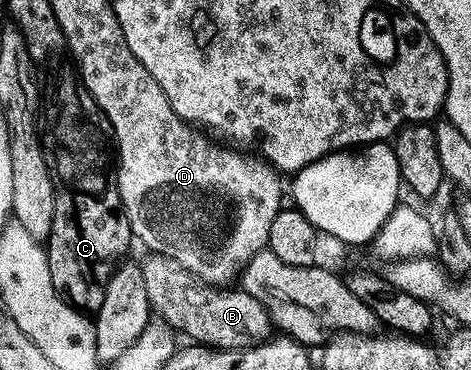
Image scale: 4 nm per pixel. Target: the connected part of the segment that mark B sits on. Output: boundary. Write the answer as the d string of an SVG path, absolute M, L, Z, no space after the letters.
M147 253L145 257L140 265L151 311L179 335L187 334L194 341L191 343L205 344L222 352L241 352L271 337L269 312L246 290L210 286L164 256Z

